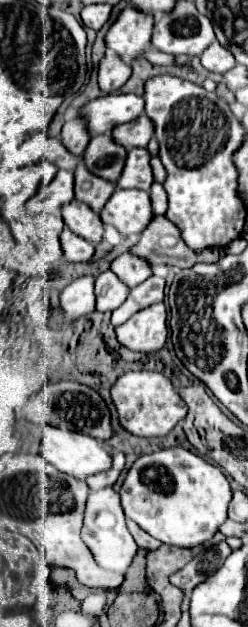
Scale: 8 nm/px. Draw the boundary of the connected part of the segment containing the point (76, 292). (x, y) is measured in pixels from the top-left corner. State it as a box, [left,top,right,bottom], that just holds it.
[60,276,96,320]

